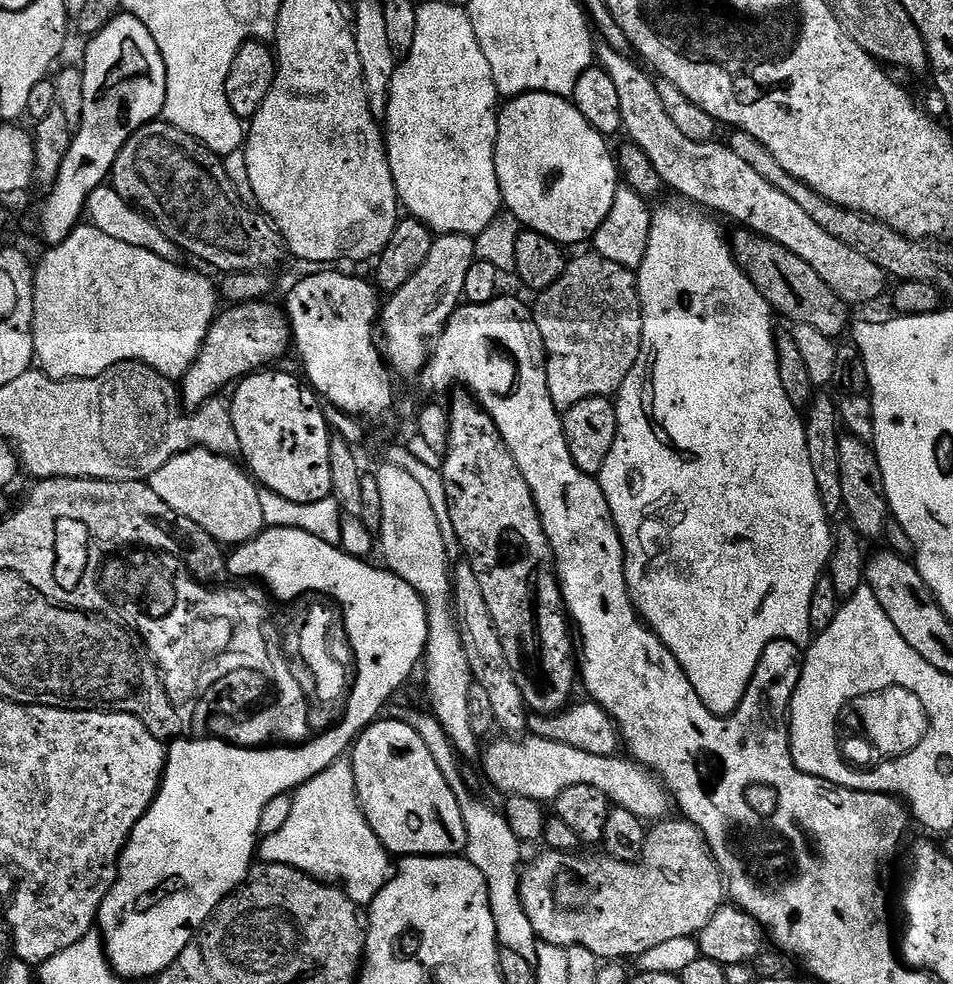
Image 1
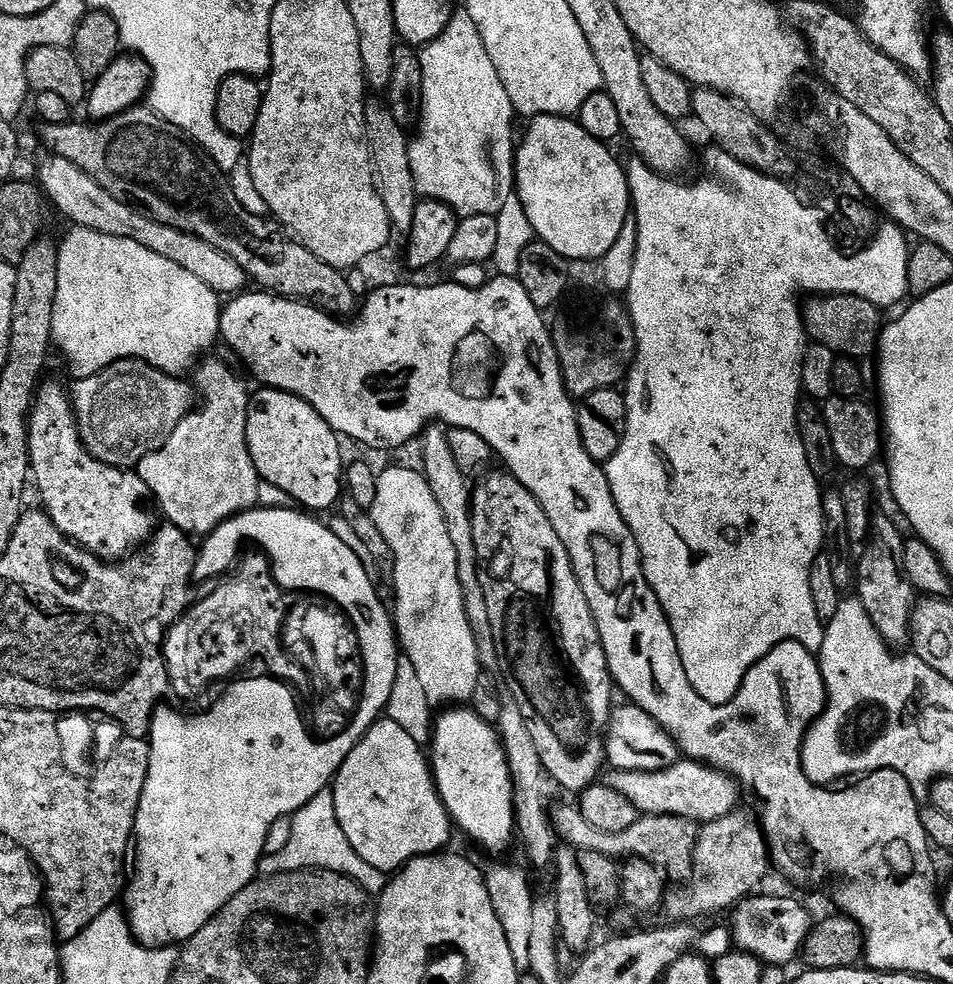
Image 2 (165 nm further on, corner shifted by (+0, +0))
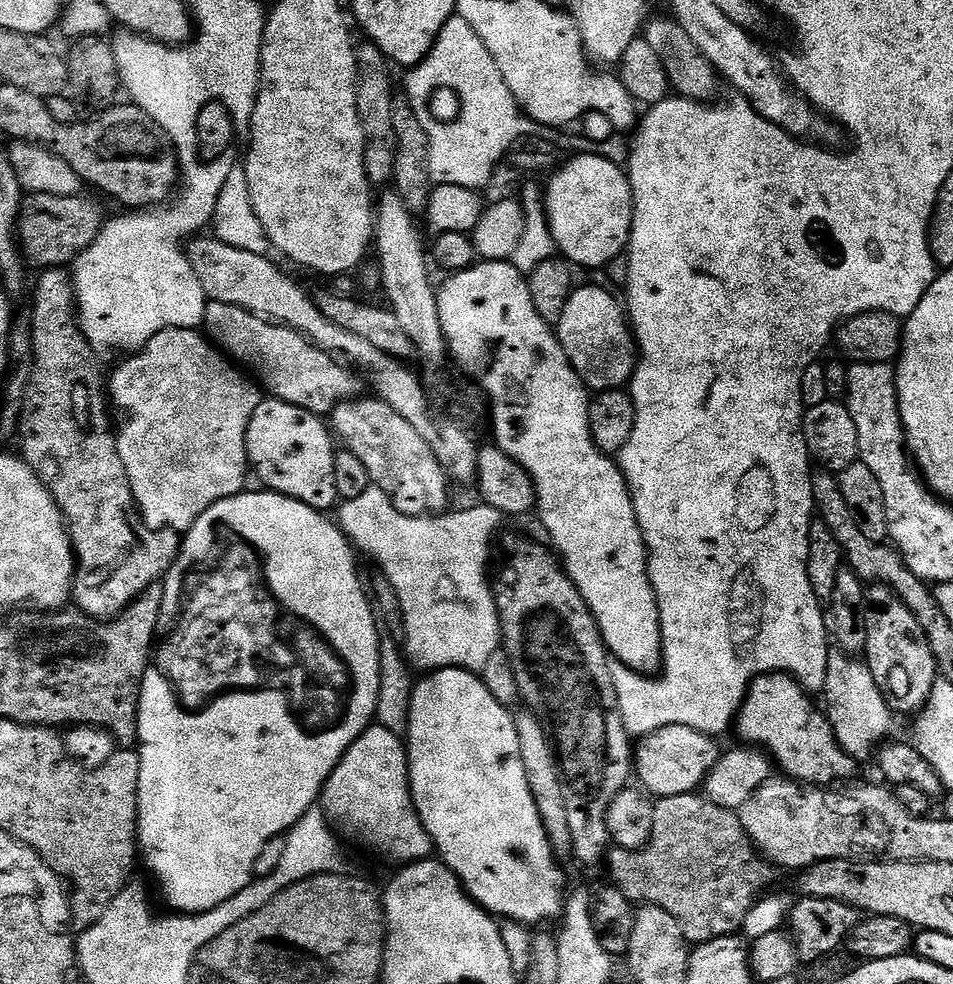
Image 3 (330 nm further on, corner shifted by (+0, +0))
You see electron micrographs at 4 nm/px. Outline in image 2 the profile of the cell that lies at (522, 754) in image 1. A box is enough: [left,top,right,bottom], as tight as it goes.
[603,758,742,826]

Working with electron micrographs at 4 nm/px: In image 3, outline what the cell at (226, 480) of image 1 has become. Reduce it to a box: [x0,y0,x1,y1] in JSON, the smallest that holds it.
[106,328,262,533]

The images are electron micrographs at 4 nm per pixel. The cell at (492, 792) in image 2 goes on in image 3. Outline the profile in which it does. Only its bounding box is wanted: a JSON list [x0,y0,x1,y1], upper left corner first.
[406,668,565,926]

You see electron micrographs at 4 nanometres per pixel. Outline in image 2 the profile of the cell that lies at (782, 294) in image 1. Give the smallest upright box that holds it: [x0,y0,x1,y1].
[803,294,882,358]

